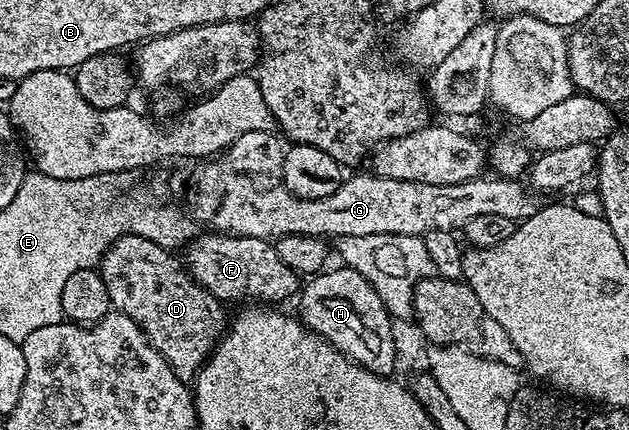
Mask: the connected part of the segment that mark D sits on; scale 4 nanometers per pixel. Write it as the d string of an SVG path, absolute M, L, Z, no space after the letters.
M120 235L113 244L105 250L99 264L99 274L103 285L107 285L107 297L112 310L122 311L135 325L141 327L141 332L149 338L149 345L154 347L171 365L175 377L179 377L185 384L192 384L201 366L218 339L227 330L227 315L222 300L213 296L207 289L203 289L189 276L180 262L172 259L170 248L161 247L155 241L138 235Z

